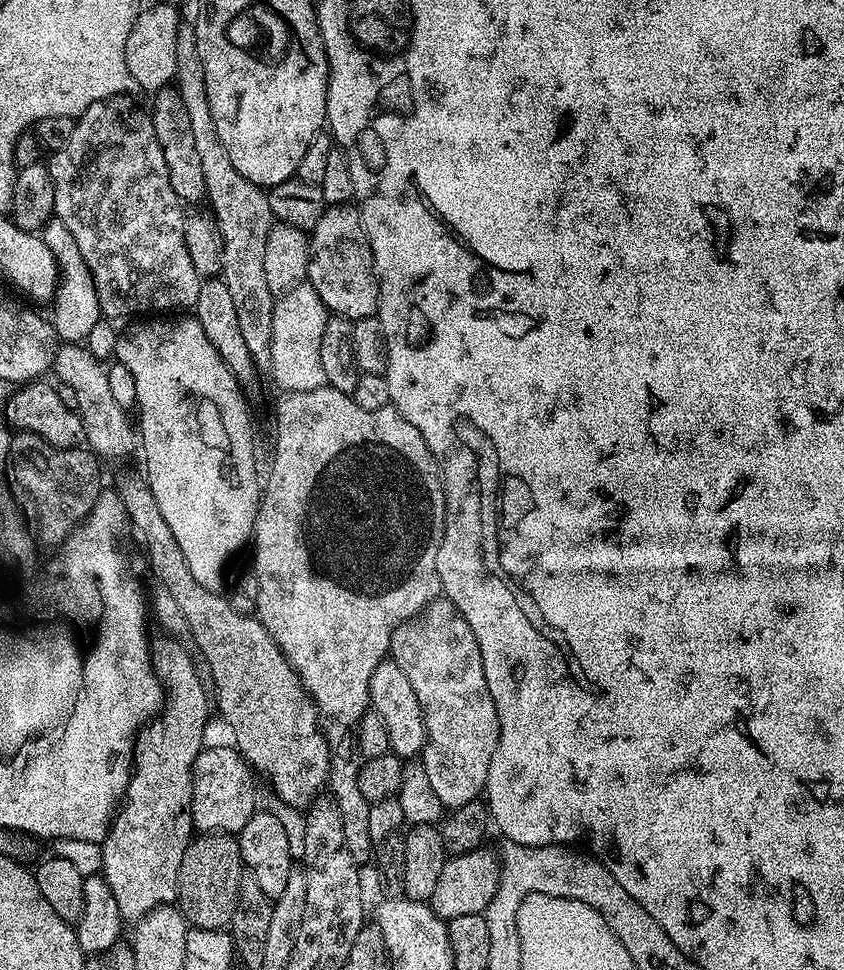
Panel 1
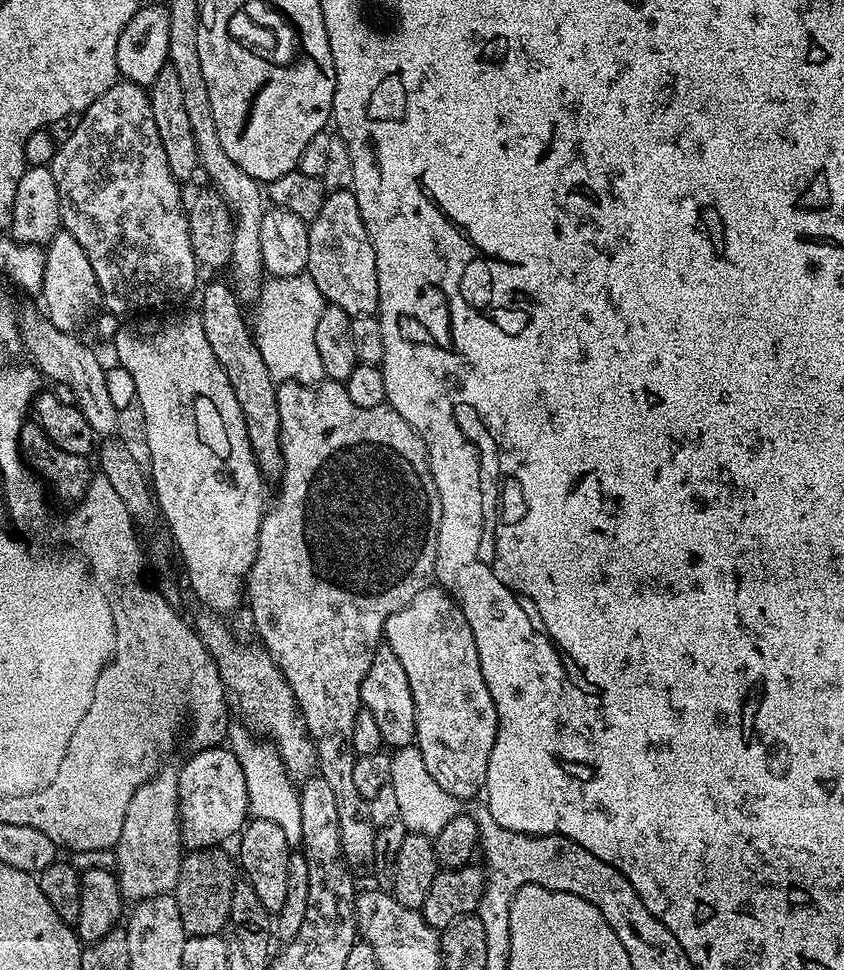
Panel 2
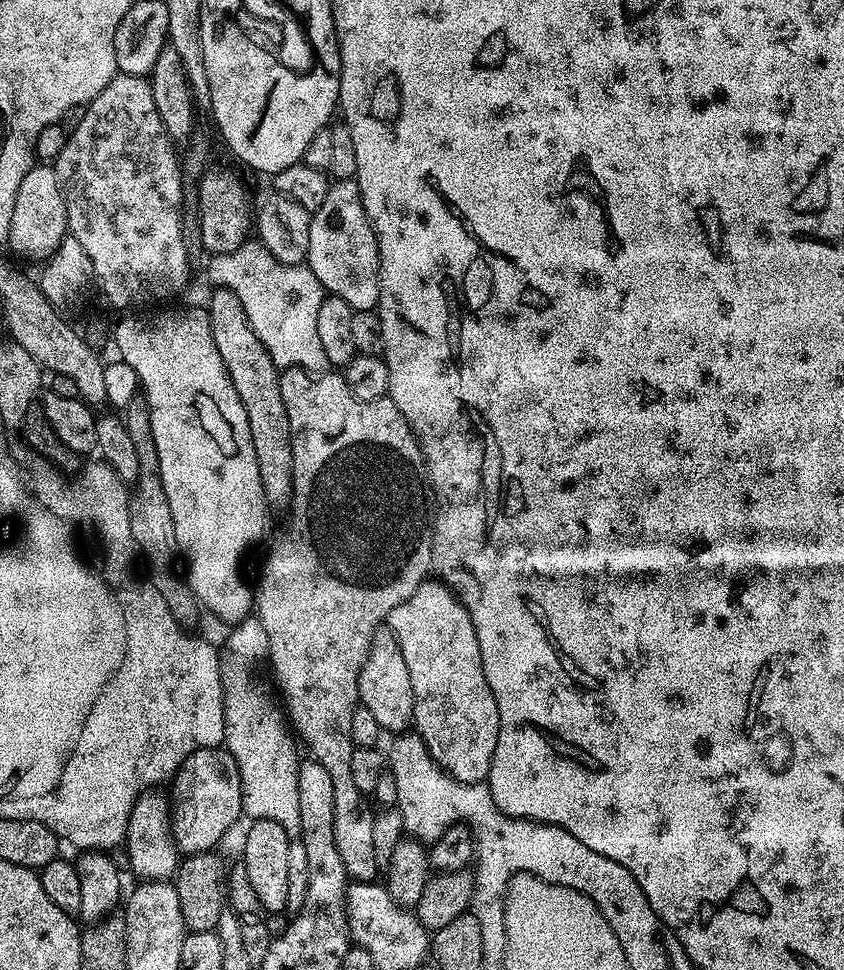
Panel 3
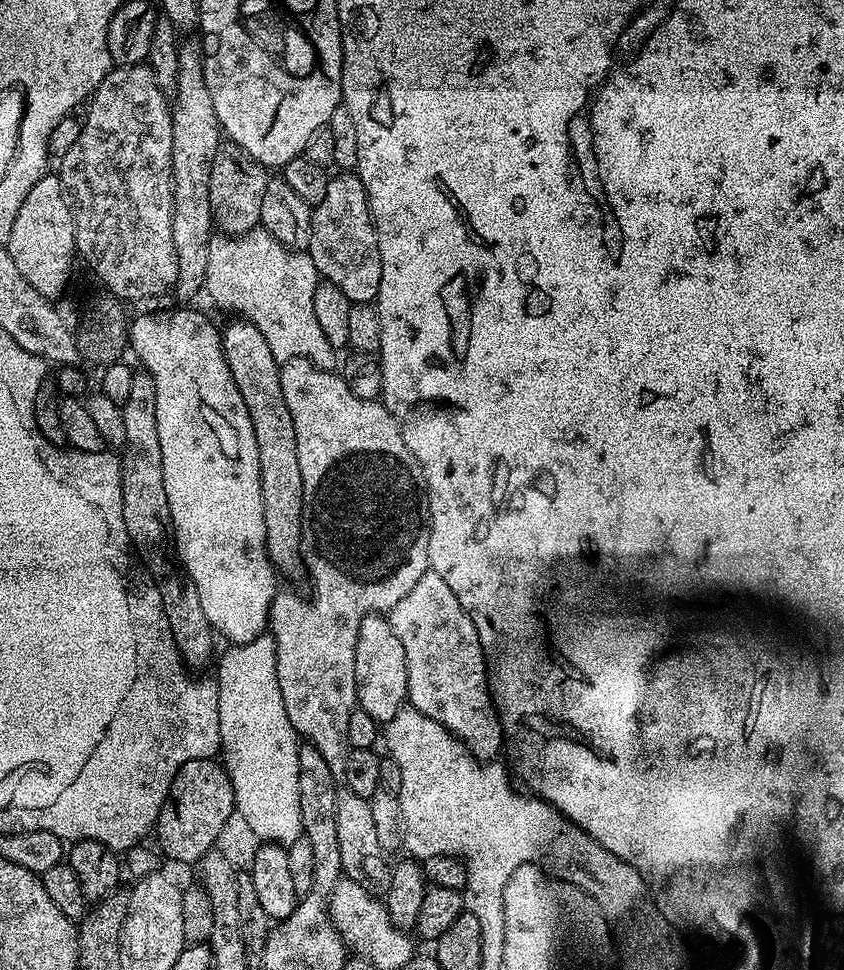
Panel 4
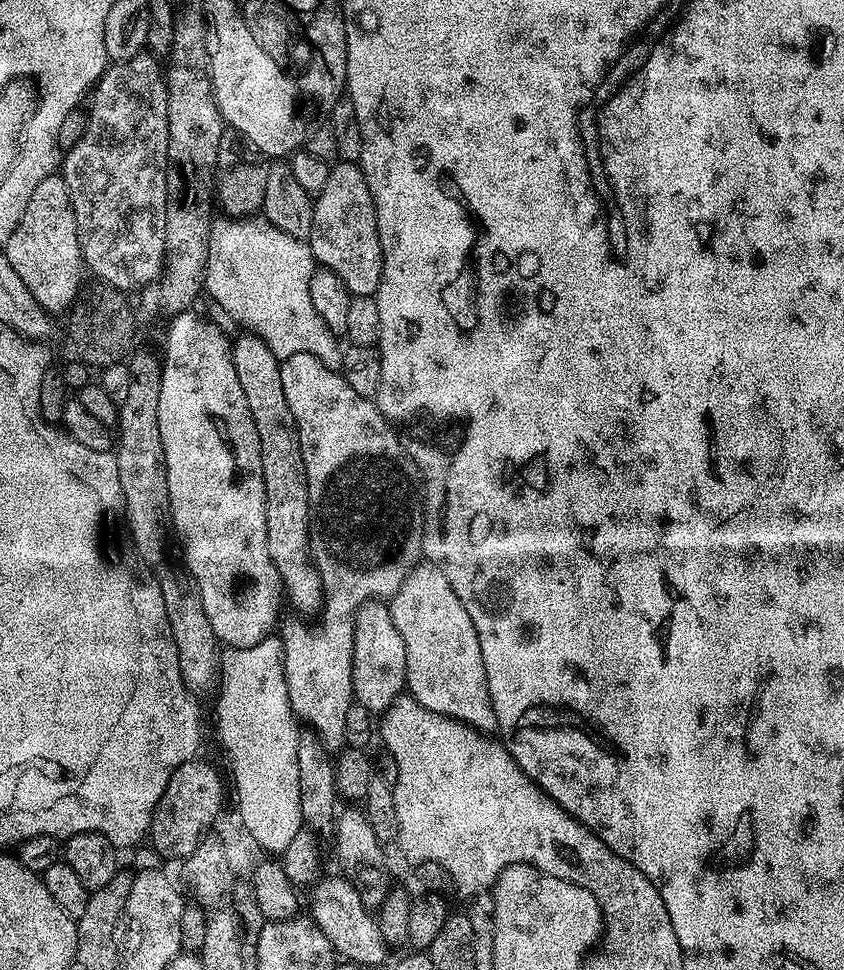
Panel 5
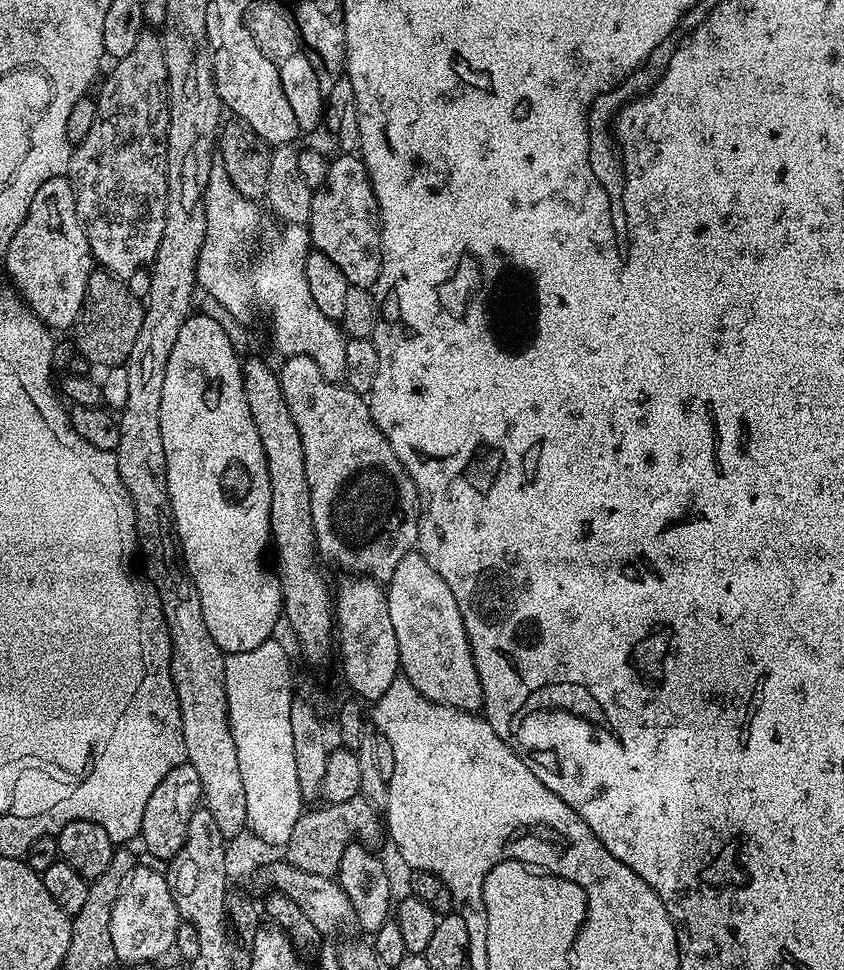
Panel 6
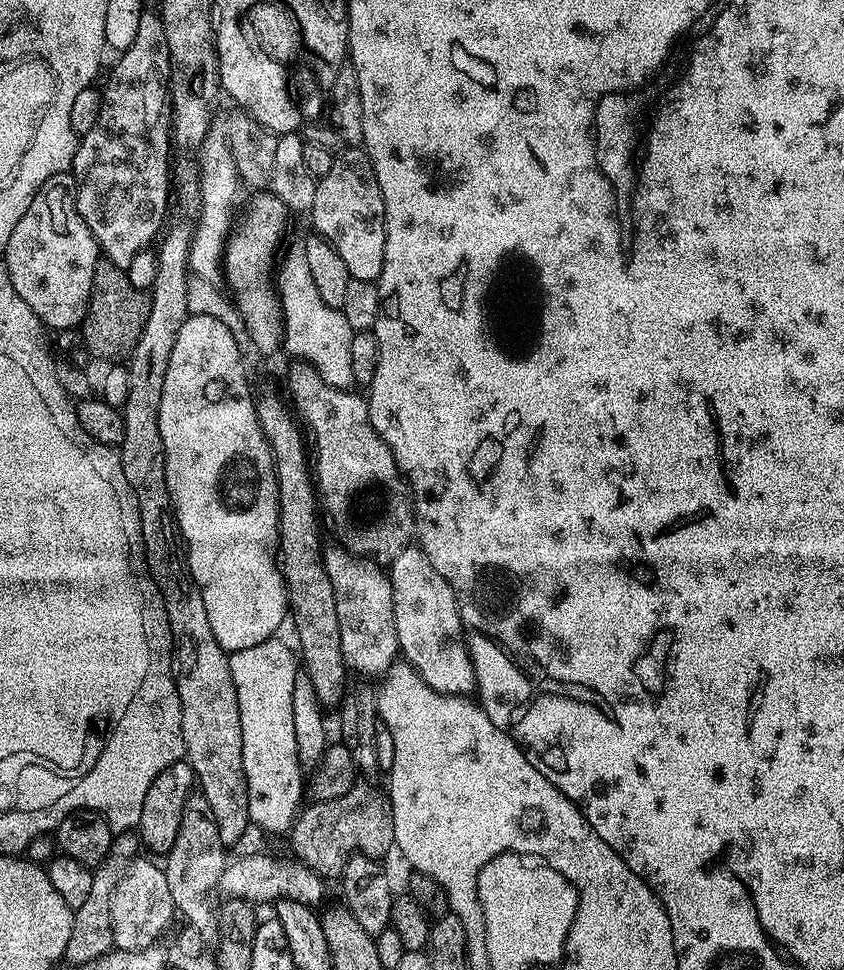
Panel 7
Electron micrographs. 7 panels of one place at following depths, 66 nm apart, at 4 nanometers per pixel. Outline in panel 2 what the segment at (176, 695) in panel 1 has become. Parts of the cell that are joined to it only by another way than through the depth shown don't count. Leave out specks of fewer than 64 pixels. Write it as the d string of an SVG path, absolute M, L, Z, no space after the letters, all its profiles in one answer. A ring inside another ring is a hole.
M161 771L139 788L126 810L120 841L116 843L115 871L125 901L139 902L151 896L173 891L179 876L182 859L180 843L180 795L175 771Z

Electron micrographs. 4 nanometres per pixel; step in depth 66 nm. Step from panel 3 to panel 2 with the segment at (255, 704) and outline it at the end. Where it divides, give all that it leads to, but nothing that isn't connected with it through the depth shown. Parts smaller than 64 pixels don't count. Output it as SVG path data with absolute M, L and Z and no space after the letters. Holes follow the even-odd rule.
M247 727L244 728L231 729L230 747L246 774L248 811L255 819L274 822L274 826L280 827L282 834L286 834L286 842L290 846L299 845L302 838L302 806L297 785L289 776L276 745L257 738Z

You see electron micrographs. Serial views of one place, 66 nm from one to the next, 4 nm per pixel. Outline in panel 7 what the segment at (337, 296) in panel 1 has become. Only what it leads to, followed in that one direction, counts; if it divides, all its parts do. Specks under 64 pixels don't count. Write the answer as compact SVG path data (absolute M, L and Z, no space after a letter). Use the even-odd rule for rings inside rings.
M348 146L335 153L330 171L319 177L310 209L317 233L329 240L334 250L346 262L353 280L379 281L382 262L386 258L386 226L384 199L367 152L360 146Z

